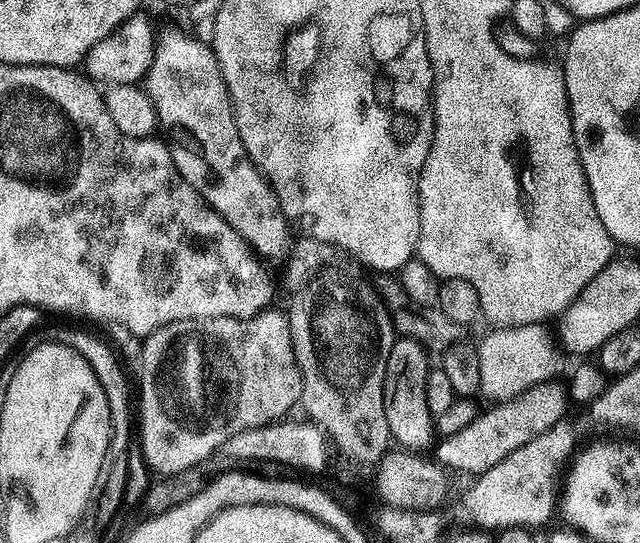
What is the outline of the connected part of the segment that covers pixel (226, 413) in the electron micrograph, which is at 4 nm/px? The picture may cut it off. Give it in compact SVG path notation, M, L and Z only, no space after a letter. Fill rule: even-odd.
M268 309L252 319L213 317L165 325L142 340L146 366L143 455L160 476L204 463L241 429L277 423L301 400L301 373L284 312Z

